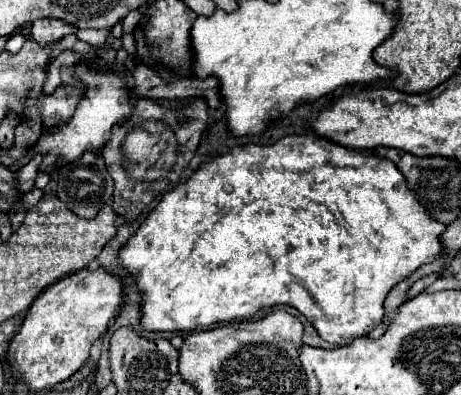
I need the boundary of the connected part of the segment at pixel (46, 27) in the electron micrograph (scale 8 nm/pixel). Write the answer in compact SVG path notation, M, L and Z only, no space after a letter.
M42 18L42 20L36 20L30 28L30 36L36 40L36 42L42 42L42 44L48 44L48 42L56 42L68 34L76 34L78 28L76 26L70 26L62 20L48 20L48 18Z

